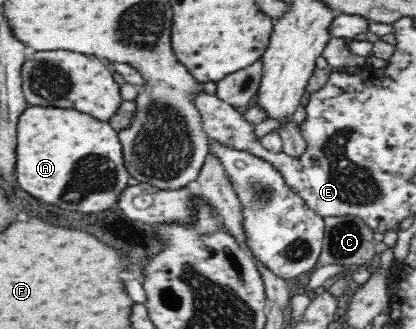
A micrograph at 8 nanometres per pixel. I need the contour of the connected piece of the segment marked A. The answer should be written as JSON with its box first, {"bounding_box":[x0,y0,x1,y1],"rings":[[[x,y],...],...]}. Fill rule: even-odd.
{"bounding_box":[17,106,131,215],"rings":[[[29,106],[19,118],[17,135],[18,184],[39,203],[87,215],[107,211],[118,205],[121,194],[129,185],[131,175],[125,165],[120,135],[111,127],[110,122],[99,121],[92,115],[77,110]]]}

